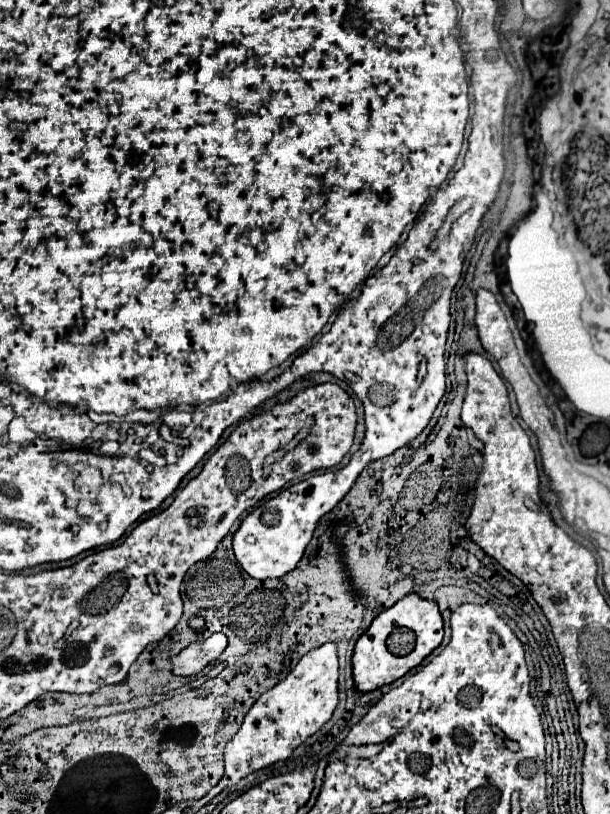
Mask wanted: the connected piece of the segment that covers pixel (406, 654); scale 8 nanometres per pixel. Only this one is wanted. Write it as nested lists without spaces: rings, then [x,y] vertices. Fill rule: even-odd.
[[[411,593],[397,601],[393,607],[379,613],[365,635],[359,637],[353,651],[353,679],[355,689],[361,693],[375,691],[403,677],[407,671],[423,663],[423,659],[441,645],[443,641],[443,619],[437,603],[421,599]]]

